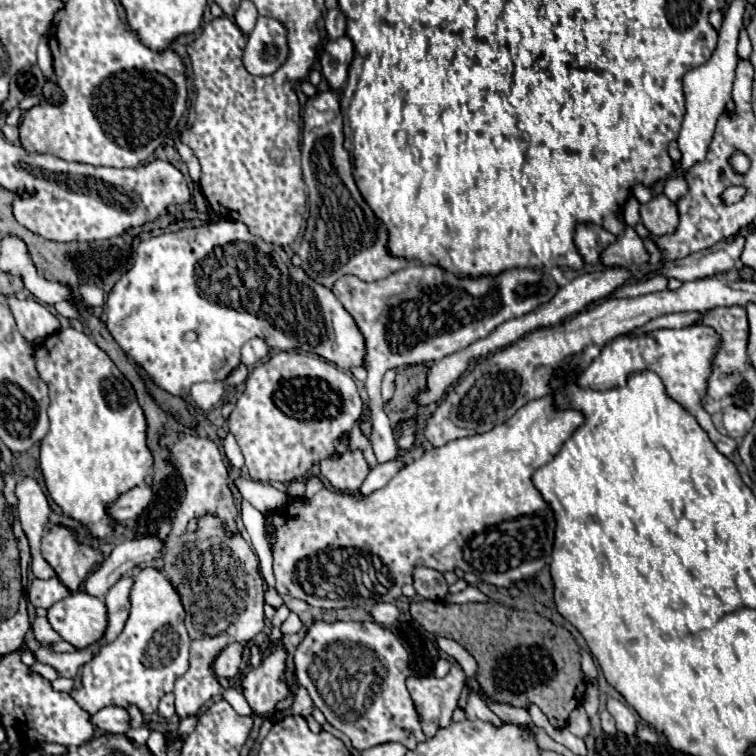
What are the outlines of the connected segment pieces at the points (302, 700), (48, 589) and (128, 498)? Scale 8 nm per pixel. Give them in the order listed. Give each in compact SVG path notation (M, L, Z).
M300 687L298 689L298 693L296 693L296 697L294 697L294 703L292 703L292 707L288 707L286 711L284 711L284 715L302 715L302 717L308 717L310 713L312 713L312 707L314 707L314 703L312 703L312 699L310 699L310 695L308 695L308 691L304 689L304 687Z
M52 577L52 579L34 579L28 587L28 599L34 607L42 607L42 609L48 609L52 607L52 603L68 597L70 591L58 581L58 577Z
M134 487L126 493L122 493L114 503L106 505L106 515L114 521L126 521L138 517L144 507L150 503L152 491L150 487Z

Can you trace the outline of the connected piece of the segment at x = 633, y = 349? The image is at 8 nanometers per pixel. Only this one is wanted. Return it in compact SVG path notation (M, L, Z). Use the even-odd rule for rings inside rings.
M692 325L684 329L656 329L644 335L630 333L616 339L612 347L604 347L604 351L600 353L600 359L594 359L590 367L582 371L582 375L578 377L578 383L588 389L602 391L602 389L624 385L630 373L652 369L664 381L668 395L678 403L682 403L684 407L688 407L688 411L692 411L692 415L698 419L700 427L708 433L708 437L718 447L718 451L728 457L738 447L738 443L732 437L718 433L718 429L710 421L710 415L700 405L700 395L704 395L706 391L706 379L710 375L716 349L718 349L718 335L710 327L702 327L702 325Z

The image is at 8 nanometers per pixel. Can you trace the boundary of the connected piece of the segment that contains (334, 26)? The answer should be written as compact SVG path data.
M330 9L326 13L326 31L330 39L338 39L346 33L346 15L340 9Z

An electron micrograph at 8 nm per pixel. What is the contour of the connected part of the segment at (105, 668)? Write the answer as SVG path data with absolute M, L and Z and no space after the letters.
M142 569L134 577L134 585L130 591L130 617L126 621L124 631L112 641L110 645L102 647L100 653L82 667L82 689L70 691L72 699L90 715L100 711L102 707L122 707L128 709L130 705L136 705L146 717L156 713L158 701L162 695L174 691L174 681L182 677L188 671L188 633L184 627L184 609L180 607L180 597L176 595L176 589L168 583L162 571L156 569Z

